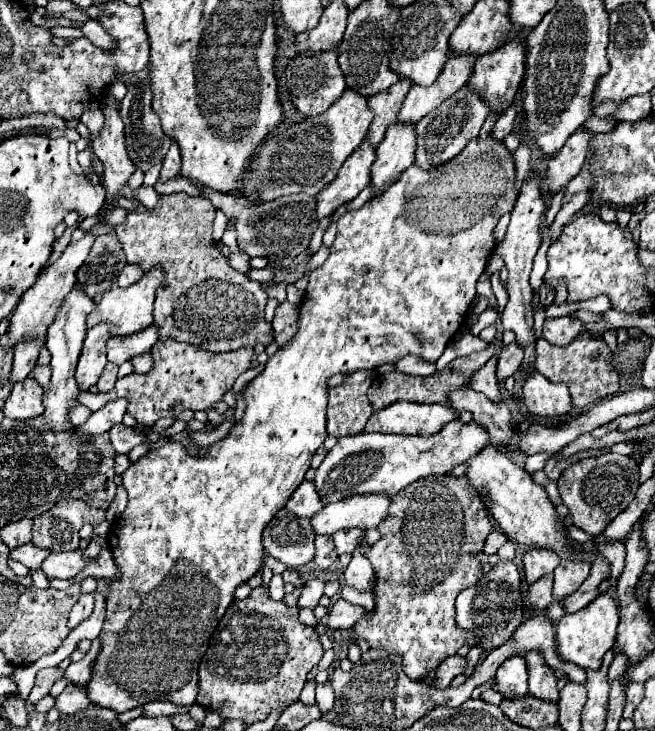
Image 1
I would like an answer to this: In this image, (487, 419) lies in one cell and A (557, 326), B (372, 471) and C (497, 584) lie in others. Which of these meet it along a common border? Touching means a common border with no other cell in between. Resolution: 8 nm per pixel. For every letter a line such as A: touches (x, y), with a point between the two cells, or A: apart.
A: apart
B: touches (485, 429)
C: apart

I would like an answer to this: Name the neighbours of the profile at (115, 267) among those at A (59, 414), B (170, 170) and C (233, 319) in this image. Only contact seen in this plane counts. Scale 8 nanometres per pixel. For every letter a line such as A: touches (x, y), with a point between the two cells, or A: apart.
A: touches (83, 292)
B: apart
C: touches (121, 247)

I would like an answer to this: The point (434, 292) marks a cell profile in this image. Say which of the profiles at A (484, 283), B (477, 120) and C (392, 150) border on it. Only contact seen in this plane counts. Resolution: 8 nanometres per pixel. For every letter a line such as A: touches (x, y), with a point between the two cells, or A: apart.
A: touches (476, 283)
B: touches (447, 161)
C: touches (393, 181)

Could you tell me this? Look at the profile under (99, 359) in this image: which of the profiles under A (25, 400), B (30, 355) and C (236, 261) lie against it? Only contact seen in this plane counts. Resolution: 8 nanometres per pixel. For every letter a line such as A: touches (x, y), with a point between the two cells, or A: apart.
A: apart
B: apart
C: apart

